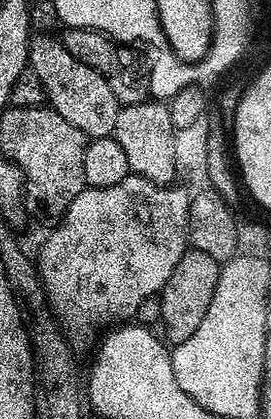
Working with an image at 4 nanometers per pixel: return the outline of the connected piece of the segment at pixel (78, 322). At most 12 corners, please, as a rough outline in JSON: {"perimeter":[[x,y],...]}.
{"perimeter":[[87,186],[36,253],[72,331],[133,321],[188,252],[191,193]]}

